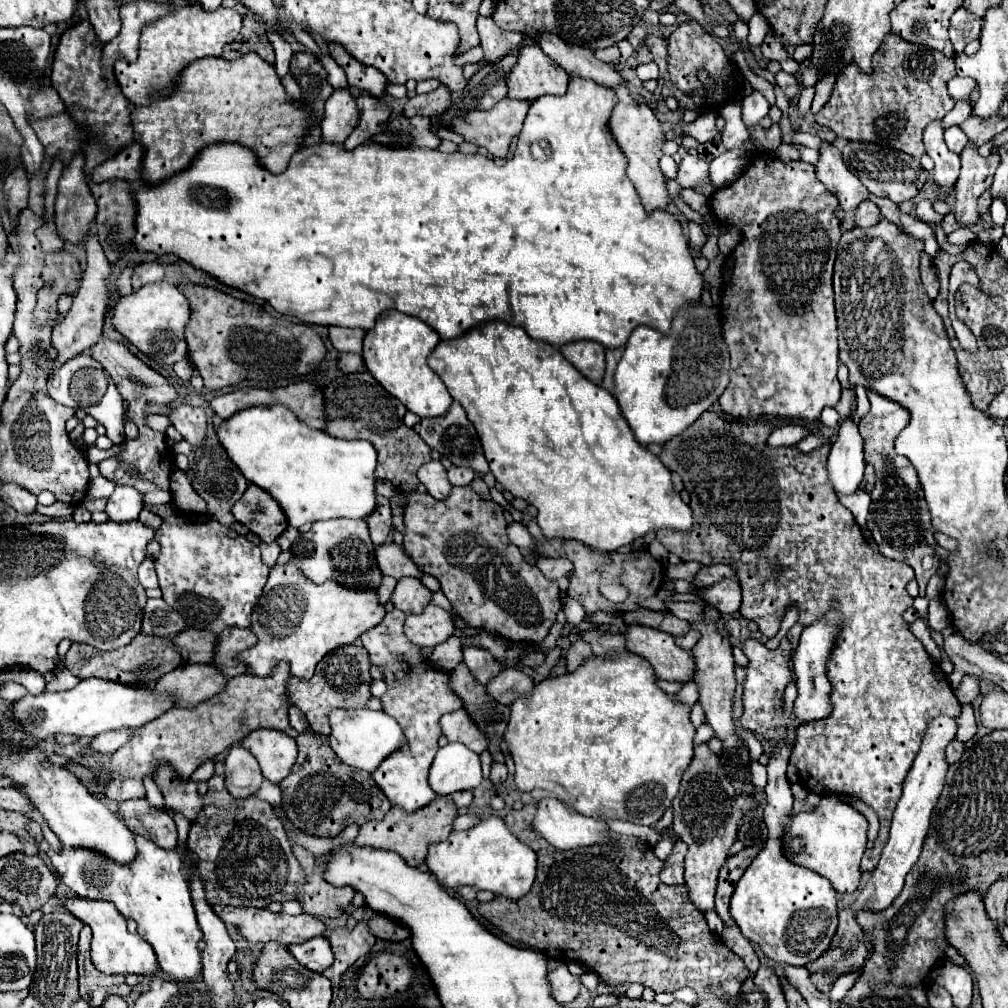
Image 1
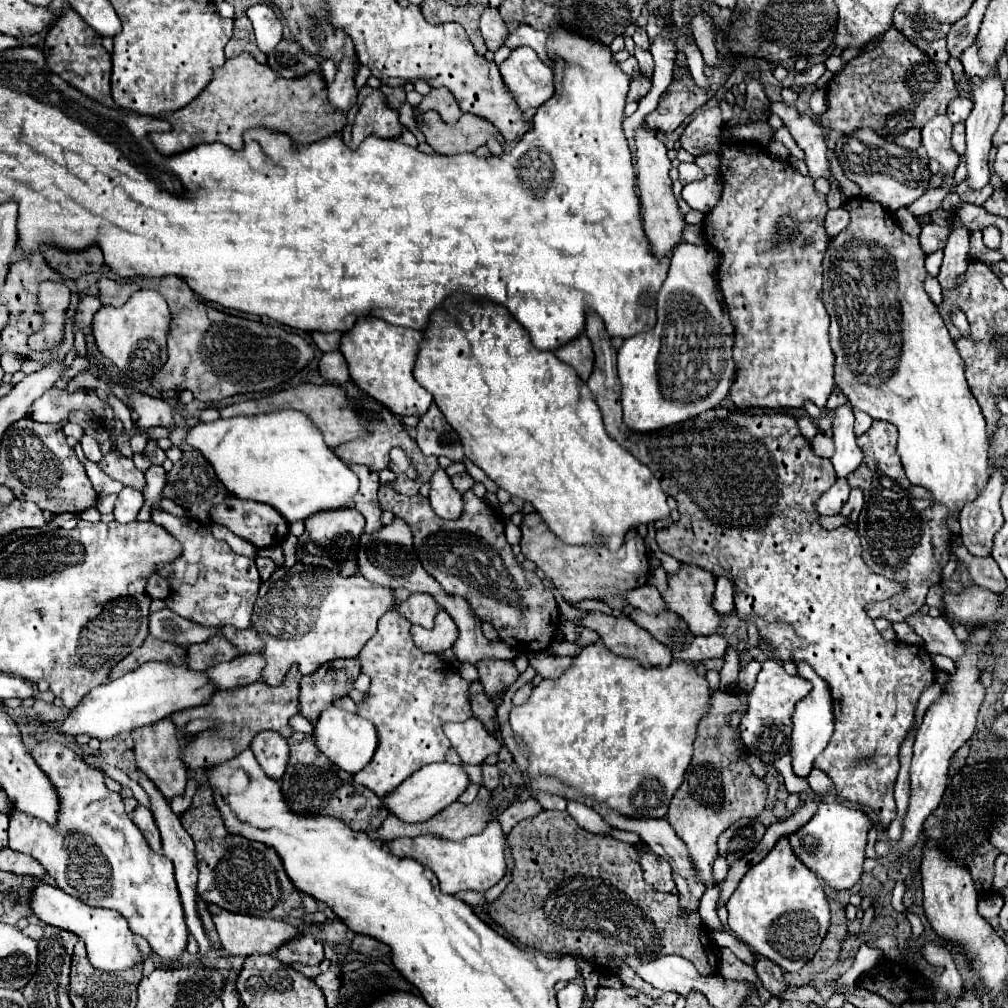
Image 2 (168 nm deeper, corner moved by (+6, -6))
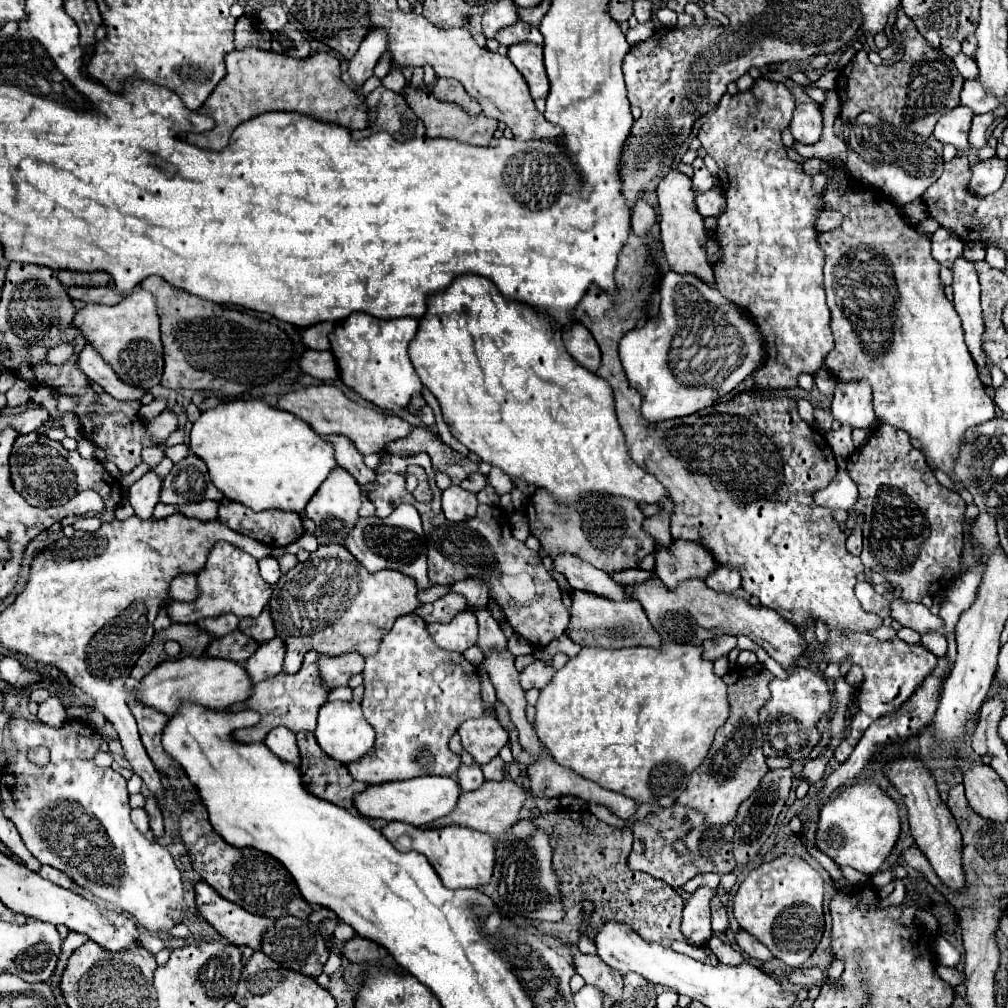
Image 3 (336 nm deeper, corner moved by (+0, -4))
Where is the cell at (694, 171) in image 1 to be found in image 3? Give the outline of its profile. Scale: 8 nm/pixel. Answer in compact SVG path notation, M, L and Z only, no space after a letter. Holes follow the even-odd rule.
M697 158L697 160L693 162L693 168L695 168L695 176L693 176L693 190L695 190L697 194L703 194L703 192L711 190L715 180L713 180L711 172L707 170L707 166L703 164L703 160L701 160L701 158Z

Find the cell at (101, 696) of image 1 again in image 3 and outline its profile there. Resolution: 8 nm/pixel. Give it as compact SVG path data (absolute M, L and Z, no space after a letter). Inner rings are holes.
M191 656L159 664L137 684L137 692L143 704L161 710L167 716L175 714L175 710L187 700L213 710L225 710L231 704L247 700L251 696L251 688L253 682L241 664L223 658L191 658Z

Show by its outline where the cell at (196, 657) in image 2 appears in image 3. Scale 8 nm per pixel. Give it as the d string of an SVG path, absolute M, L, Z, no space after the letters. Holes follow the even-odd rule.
M235 630L229 636L215 638L209 644L209 648L207 648L207 656L227 658L227 660L243 664L243 662L247 662L255 654L257 648L259 648L257 640L253 640L251 636L243 634L241 630Z

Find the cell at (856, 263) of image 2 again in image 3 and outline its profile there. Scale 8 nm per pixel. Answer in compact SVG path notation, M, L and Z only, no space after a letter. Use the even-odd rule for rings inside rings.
M831 166L827 172L823 172L827 176L827 190L823 194L823 208L829 210L829 198L831 198L831 208L843 214L843 224L831 232L823 232L817 236L817 242L825 254L825 290L827 290L827 306L831 310L831 330L835 336L835 348L827 354L825 358L825 366L837 376L837 380L841 382L849 382L849 380L869 380L871 388L873 388L873 406L877 416L895 426L901 428L905 432L909 432L909 436L921 440L923 444L923 454L927 458L927 464L931 468L939 468L941 472L949 474L953 464L955 464L955 454L959 452L959 444L963 440L963 432L967 428L973 428L985 420L991 420L995 416L995 404L993 400L987 396L983 382L979 380L979 372L975 368L975 362L967 350L967 344L963 340L963 328L961 328L961 320L953 308L953 304L945 298L943 292L943 282L939 278L939 262L931 256L931 242L927 236L921 236L913 226L909 226L899 210L895 208L895 204L891 200L887 200L887 196L883 196L881 192L875 192L867 186L861 184L853 184L853 180L843 178L843 180L835 180L835 168Z

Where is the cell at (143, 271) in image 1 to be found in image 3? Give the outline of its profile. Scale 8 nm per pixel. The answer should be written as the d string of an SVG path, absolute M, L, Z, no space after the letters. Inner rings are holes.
M71 286L67 288L67 294L71 300L81 300L87 304L117 304L123 296L117 294L109 286L97 286L97 288L81 288L81 286Z

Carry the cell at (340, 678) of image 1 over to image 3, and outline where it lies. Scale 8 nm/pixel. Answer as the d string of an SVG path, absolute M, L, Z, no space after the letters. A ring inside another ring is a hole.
M357 652L343 654L343 656L321 656L319 658L319 670L329 688L347 686L349 678L363 672L365 658Z

